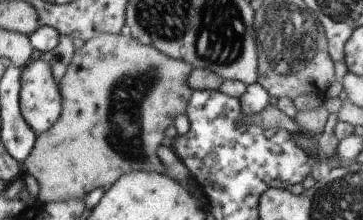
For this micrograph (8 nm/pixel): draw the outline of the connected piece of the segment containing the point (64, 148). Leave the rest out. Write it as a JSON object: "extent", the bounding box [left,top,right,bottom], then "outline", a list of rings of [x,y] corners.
{"extent":[22,32,192,203],"outline":[[[126,32],[101,34],[84,41],[79,49],[74,50],[71,59],[65,65],[63,73],[61,73],[59,89],[63,89],[63,117],[58,117],[59,125],[55,125],[55,129],[47,129],[46,132],[40,133],[34,139],[34,146],[31,148],[29,155],[22,161],[25,174],[32,175],[38,183],[37,198],[44,203],[74,199],[83,200],[93,188],[103,188],[106,190],[119,176],[123,176],[130,171],[147,170],[160,174],[166,173],[166,166],[162,164],[162,160],[157,154],[157,145],[163,141],[163,135],[165,135],[165,129],[167,129],[167,113],[169,113],[169,125],[171,125],[177,115],[183,114],[185,105],[189,103],[192,93],[188,80],[192,69],[192,65],[189,65],[186,61],[167,57],[167,54],[161,53],[152,45],[143,44]]]}

